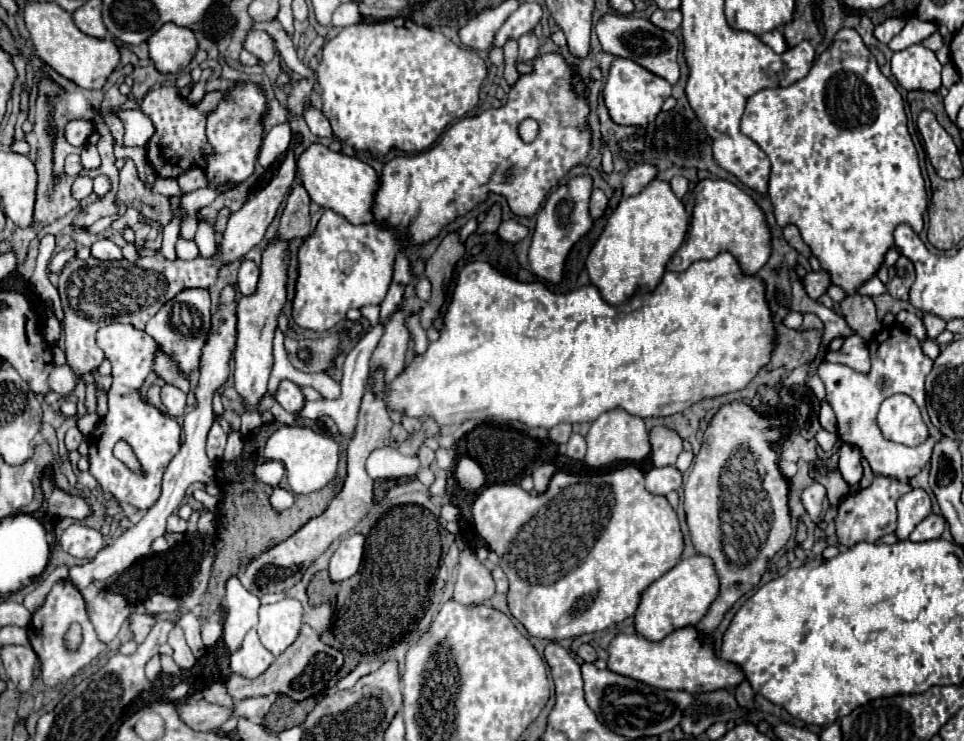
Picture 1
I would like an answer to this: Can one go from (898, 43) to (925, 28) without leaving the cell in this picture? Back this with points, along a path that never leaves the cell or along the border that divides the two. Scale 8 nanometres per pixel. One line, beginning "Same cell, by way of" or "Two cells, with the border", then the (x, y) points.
Same cell, by way of (914, 37)

